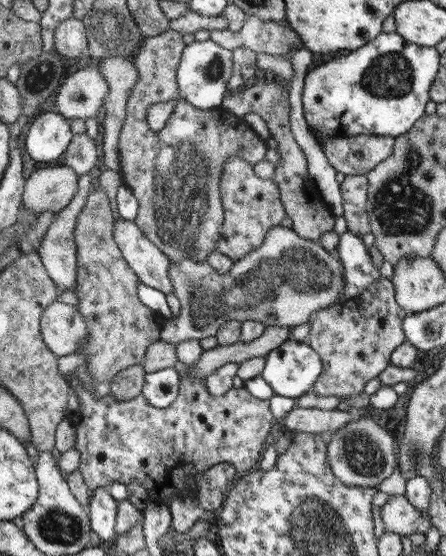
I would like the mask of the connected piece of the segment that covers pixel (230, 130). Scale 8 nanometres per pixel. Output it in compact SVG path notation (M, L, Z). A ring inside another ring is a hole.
M164 30L158 36L146 38L132 62L138 70L138 84L128 98L126 118L120 130L118 156L120 180L138 200L134 224L156 244L172 262L194 260L206 262L216 250L224 224L224 208L220 200L220 170L230 156L240 156L252 166L266 160L268 146L258 138L238 114L228 114L220 108L202 110L186 102L178 86L178 70L186 50L184 36L174 30ZM158 102L174 102L174 110L164 128L152 132L144 122L146 108Z

